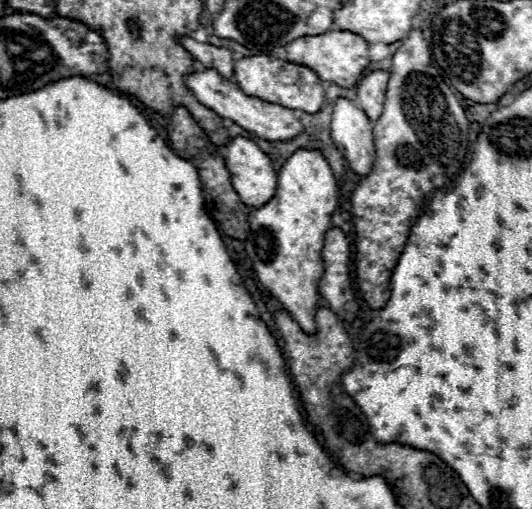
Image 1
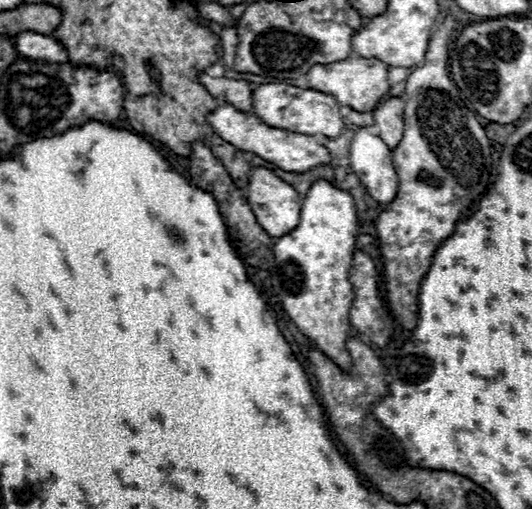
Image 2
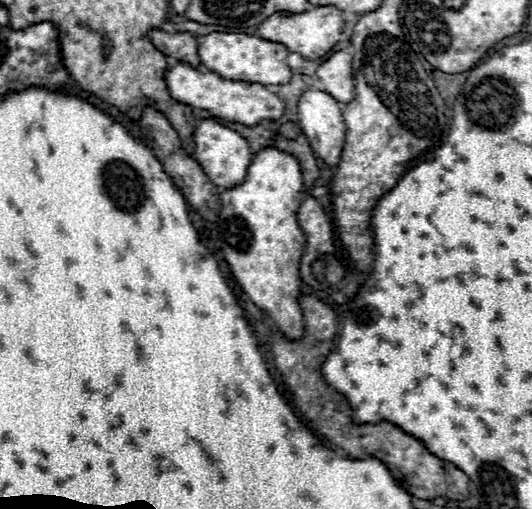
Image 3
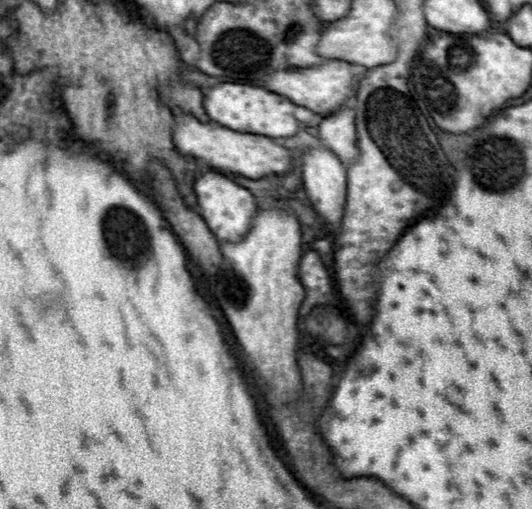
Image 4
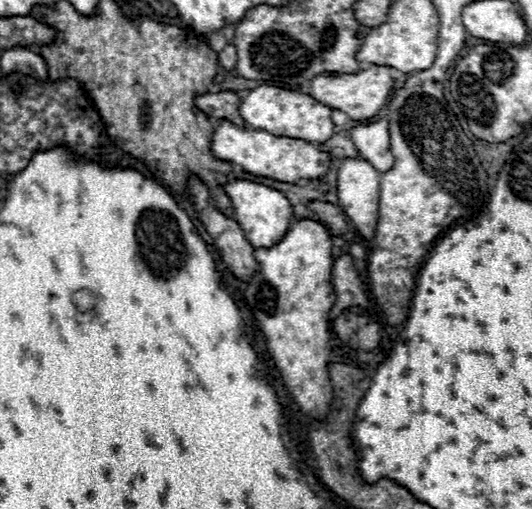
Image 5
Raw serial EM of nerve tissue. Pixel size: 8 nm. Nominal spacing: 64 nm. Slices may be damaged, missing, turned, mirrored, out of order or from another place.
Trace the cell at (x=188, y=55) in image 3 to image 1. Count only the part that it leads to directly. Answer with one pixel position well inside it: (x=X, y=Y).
(x=221, y=58)

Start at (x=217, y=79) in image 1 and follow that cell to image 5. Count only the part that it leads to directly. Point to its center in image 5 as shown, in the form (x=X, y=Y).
(x=261, y=154)

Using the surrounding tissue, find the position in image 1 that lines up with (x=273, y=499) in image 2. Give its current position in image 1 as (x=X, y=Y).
(x=236, y=470)

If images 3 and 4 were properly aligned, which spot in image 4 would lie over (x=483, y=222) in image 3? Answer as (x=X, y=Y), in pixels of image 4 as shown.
(x=482, y=281)

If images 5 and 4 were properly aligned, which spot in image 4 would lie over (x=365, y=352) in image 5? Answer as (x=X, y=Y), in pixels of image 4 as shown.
(x=335, y=348)

